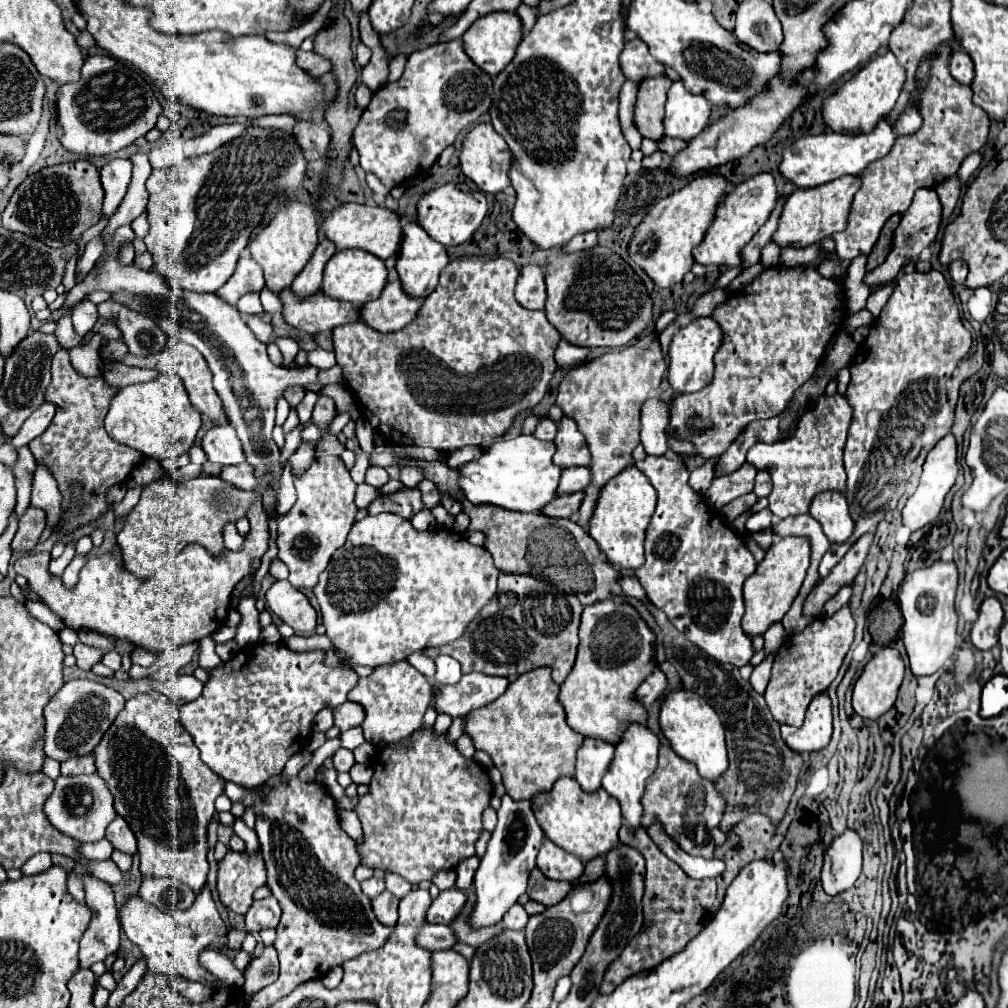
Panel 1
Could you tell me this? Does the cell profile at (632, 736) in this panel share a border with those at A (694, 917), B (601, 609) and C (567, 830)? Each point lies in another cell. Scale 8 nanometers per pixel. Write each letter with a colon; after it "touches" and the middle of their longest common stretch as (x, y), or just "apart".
A: touches (630, 827)
B: touches (626, 729)
C: touches (615, 799)

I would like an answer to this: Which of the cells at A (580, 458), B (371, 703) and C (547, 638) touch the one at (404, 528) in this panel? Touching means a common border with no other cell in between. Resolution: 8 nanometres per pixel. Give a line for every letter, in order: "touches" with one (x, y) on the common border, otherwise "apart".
A: apart
B: touches (390, 663)
C: touches (477, 616)

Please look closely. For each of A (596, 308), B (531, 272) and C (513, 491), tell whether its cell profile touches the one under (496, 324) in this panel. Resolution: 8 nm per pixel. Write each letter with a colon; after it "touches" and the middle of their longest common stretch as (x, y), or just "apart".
A: touches (551, 324)
B: touches (517, 300)
C: touches (493, 440)

